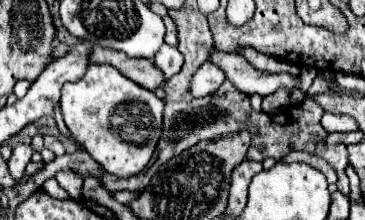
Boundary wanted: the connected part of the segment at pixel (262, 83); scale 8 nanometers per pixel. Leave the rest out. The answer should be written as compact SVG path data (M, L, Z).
M216 48L210 50L208 62L216 64L226 80L230 80L240 92L246 94L260 94L260 96L268 96L272 92L276 92L280 86L292 90L294 86L300 84L298 78L292 78L290 74L270 74L270 72L262 72L256 70L254 66L250 66L250 62L236 54L236 52L220 52Z

